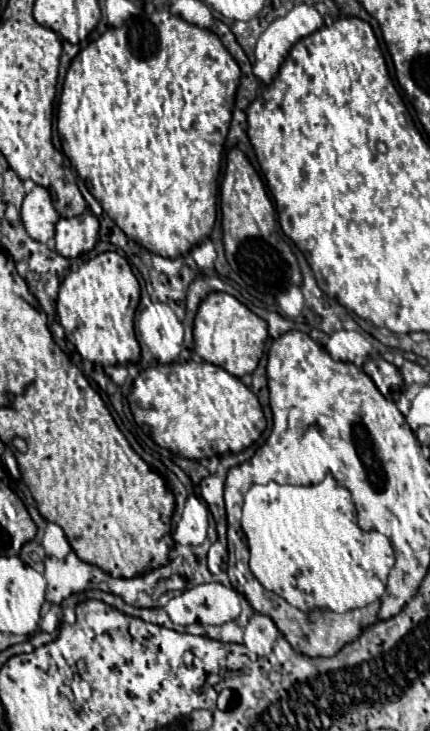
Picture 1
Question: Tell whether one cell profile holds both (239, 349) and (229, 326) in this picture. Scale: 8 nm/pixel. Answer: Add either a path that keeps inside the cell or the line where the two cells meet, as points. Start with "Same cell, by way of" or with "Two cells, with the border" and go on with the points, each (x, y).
Same cell, by way of (237, 337)

